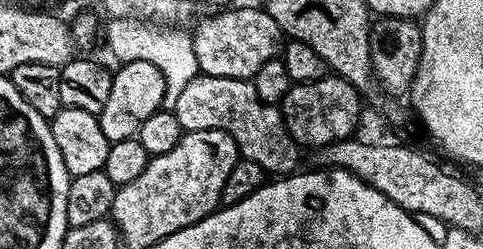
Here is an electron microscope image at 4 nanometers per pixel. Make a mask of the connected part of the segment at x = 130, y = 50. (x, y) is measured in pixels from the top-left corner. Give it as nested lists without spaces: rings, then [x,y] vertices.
[[[116,20],[110,21],[107,28],[107,44],[111,52],[116,56],[116,61],[128,64],[129,62],[149,62],[161,70],[167,85],[165,86],[165,98],[163,108],[174,109],[178,95],[193,77],[200,75],[197,57],[191,45],[191,36],[186,31],[173,28],[156,26],[150,22],[141,20]]]

